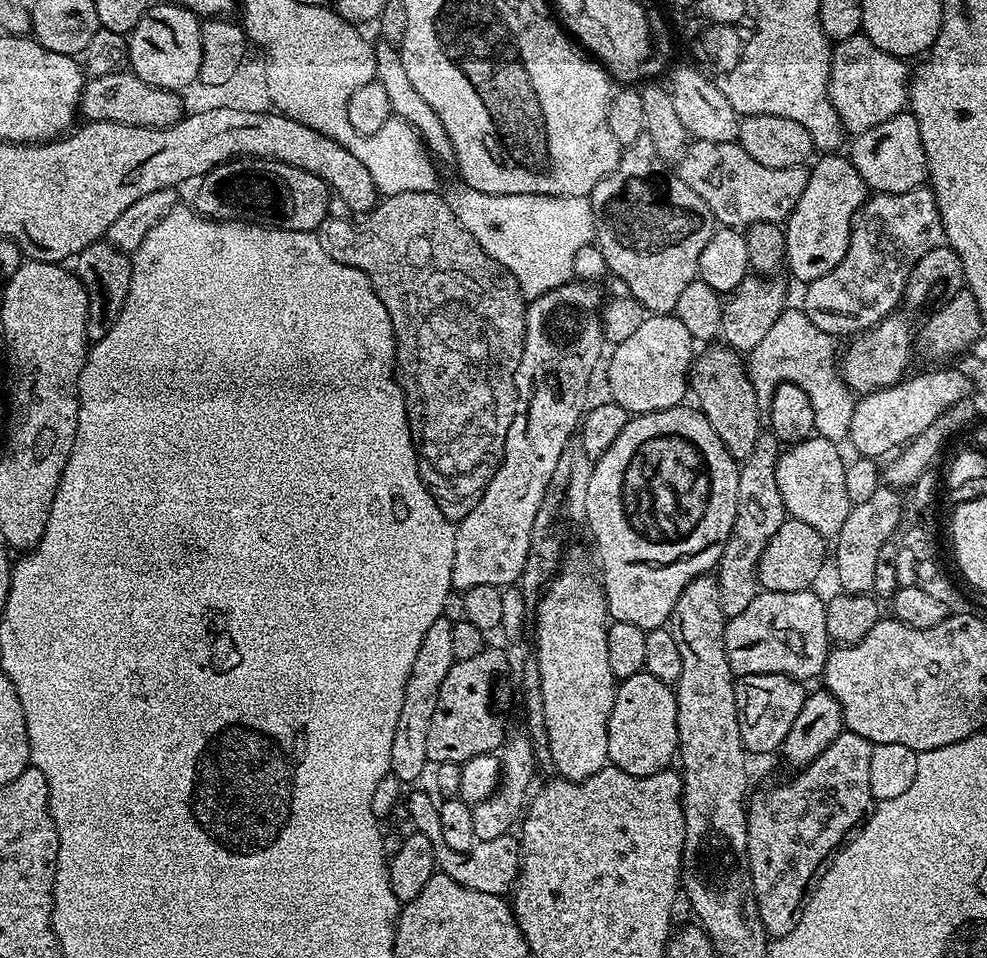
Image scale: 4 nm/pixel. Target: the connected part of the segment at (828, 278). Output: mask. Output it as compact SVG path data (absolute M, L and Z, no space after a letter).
M921 186L914 190L906 190L906 194L872 194L865 199L862 214L852 219L852 237L846 250L846 258L830 270L830 274L822 274L822 278L807 281L804 292L802 310L826 334L837 338L855 337L866 332L901 307L906 290L906 282L910 278L910 270L931 248L941 247L944 240L944 227L940 211L936 205L936 196L931 187Z

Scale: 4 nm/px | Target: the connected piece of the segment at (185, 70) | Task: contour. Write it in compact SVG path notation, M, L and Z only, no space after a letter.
M171 2L153 3L142 22L138 22L138 26L128 36L131 71L142 78L142 82L171 92L185 90L192 83L195 85L200 79L202 64L201 23L201 17L182 6L174 6Z

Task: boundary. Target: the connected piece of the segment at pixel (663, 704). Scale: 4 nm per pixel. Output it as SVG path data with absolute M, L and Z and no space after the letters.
M639 672L616 685L614 710L608 723L608 759L613 769L625 776L649 776L665 771L677 759L678 710L673 685L654 678L649 672Z

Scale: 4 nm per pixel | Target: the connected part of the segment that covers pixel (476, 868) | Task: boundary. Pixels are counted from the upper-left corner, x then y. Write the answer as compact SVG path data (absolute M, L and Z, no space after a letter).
M412 792L408 796L406 807L411 827L417 832L426 834L426 838L430 838L430 846L434 850L439 871L454 878L454 882L478 890L482 894L507 897L515 889L516 879L520 877L520 841L515 835L477 840L468 852L450 850L450 846L442 842L442 830L438 826L438 804L435 799L432 801L424 792Z

